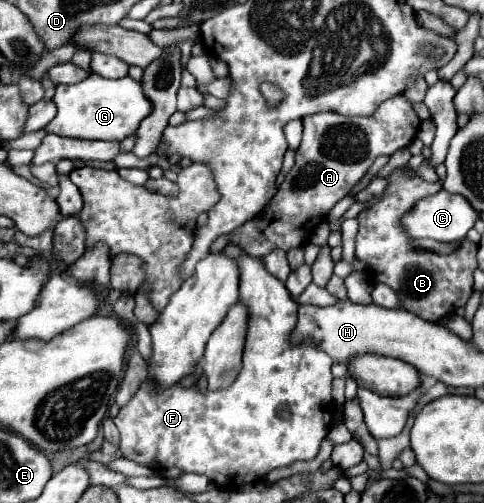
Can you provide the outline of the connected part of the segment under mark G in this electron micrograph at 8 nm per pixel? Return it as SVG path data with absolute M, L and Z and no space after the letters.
M89 73L87 79L73 85L57 85L53 103L57 107L57 115L45 127L45 131L87 141L123 141L123 137L133 135L139 129L139 123L153 111L141 83L133 81L131 77L105 79L97 73Z

